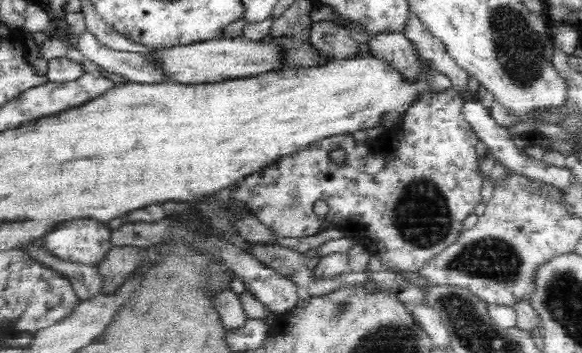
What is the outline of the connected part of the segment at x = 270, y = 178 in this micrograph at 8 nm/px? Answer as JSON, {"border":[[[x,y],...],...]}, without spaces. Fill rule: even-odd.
{"border":[[[452,87],[446,89],[443,93],[429,92],[413,100],[411,108],[403,115],[403,140],[399,143],[396,140],[390,140],[387,135],[377,139],[376,141],[368,141],[367,143],[357,143],[352,135],[333,136],[325,138],[321,143],[313,145],[311,148],[304,149],[304,151],[294,153],[291,156],[280,157],[275,163],[268,165],[267,168],[260,172],[253,173],[253,175],[245,177],[236,186],[229,188],[226,195],[231,200],[243,205],[249,213],[254,214],[263,226],[269,228],[276,237],[312,237],[326,226],[332,226],[339,229],[344,236],[351,238],[356,244],[364,246],[373,256],[379,256],[382,263],[382,269],[390,269],[396,273],[410,272],[416,273],[419,266],[423,262],[427,262],[429,258],[433,258],[435,254],[442,253],[447,246],[452,245],[459,237],[463,228],[464,220],[474,213],[476,206],[481,202],[482,182],[485,180],[483,172],[481,172],[480,161],[476,156],[476,145],[480,140],[473,131],[470,123],[464,118],[464,101],[461,100],[459,93]],[[341,148],[345,157],[341,162],[337,162],[332,157],[332,151]],[[317,200],[327,202],[329,206],[329,213],[325,220],[319,219],[313,212],[314,203]]]}

